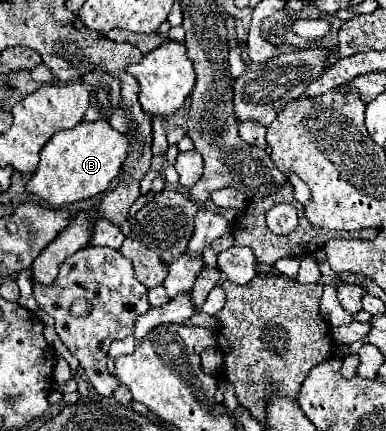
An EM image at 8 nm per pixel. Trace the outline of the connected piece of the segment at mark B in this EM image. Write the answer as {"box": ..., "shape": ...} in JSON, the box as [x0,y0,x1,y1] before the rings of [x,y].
{"box":[25,120,127,208],"shape":[[[107,120],[81,122],[71,130],[61,130],[41,150],[41,162],[25,186],[27,194],[35,194],[53,208],[93,198],[107,190],[109,182],[119,176],[125,160],[127,138],[109,126]]]}

